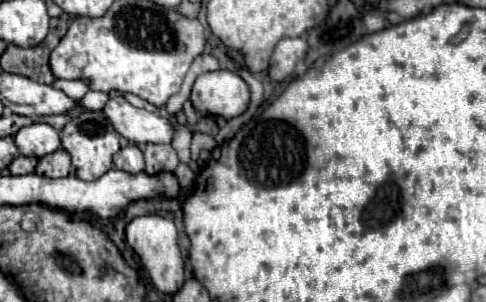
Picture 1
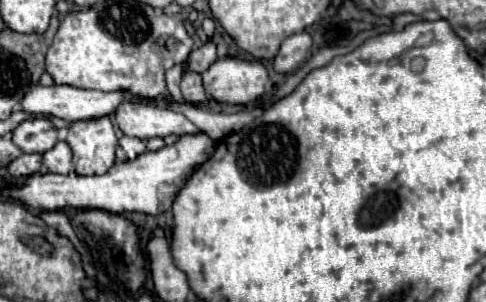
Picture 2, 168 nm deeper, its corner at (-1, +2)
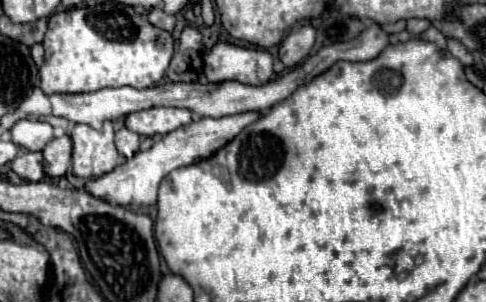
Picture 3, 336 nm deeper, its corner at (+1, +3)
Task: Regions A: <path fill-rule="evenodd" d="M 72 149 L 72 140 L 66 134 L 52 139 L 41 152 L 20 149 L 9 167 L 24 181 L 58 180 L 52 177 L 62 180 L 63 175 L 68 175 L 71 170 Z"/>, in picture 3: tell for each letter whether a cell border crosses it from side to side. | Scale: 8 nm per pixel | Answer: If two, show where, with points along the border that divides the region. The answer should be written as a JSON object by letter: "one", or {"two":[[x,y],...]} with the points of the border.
{"A":{"two":[[41,151],[42,168],[47,177]]}}

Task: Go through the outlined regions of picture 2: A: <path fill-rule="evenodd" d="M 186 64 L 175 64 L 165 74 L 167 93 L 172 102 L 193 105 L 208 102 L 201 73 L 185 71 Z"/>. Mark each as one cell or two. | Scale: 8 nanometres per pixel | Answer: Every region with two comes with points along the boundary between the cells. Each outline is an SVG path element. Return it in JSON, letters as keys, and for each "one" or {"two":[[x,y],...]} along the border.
{"A":{"two":[[185,71],[179,83],[180,93],[184,101]]}}

